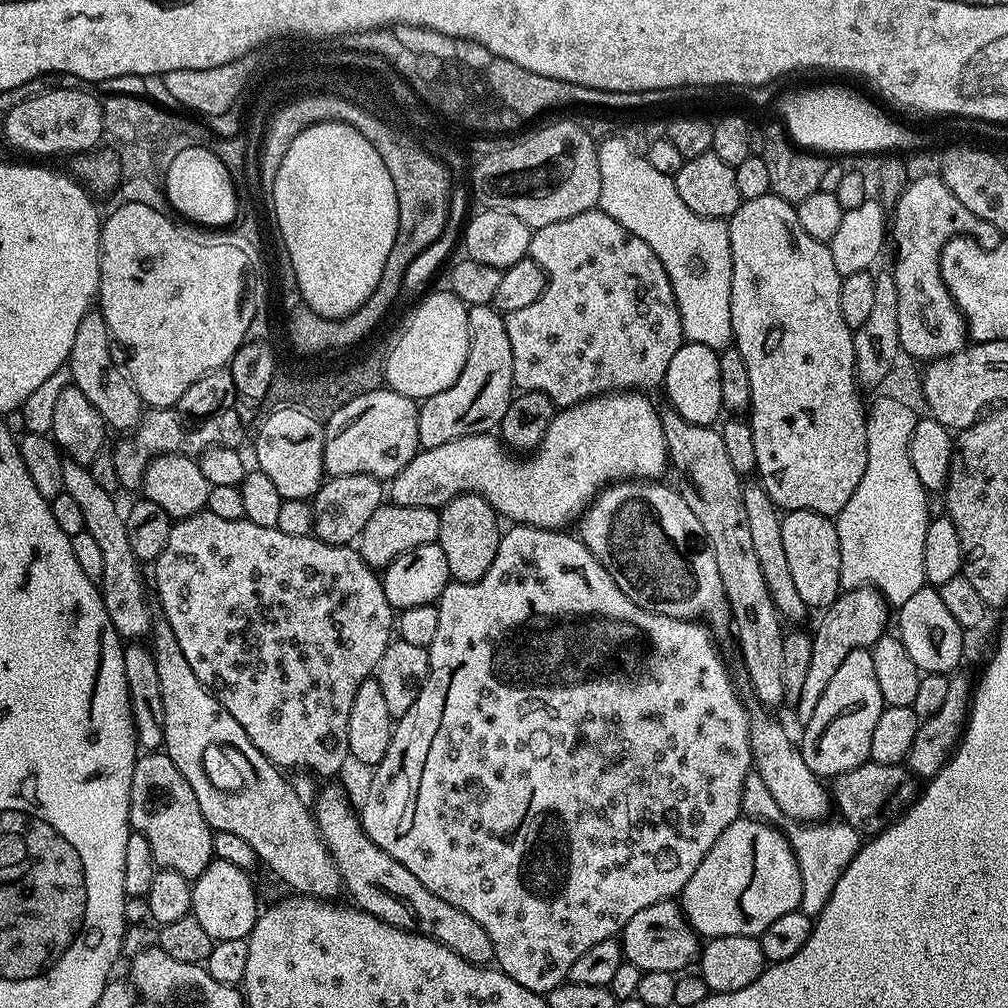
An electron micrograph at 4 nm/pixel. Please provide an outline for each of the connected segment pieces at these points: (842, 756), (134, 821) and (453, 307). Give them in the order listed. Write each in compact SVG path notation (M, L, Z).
M867 648L850 650L842 666L830 678L826 691L814 709L814 718L803 725L804 737L799 737L798 747L806 766L821 778L835 778L869 763L870 738L874 726L885 710L882 690L878 690L878 677L874 674L874 658Z
M144 752L137 755L134 766L134 778L130 782L130 818L131 831L142 834L146 842L150 842L150 850L154 850L154 862L157 869L169 868L178 874L195 878L206 870L206 866L214 859L212 855L212 838L214 830L206 822L198 798L194 798L194 790L190 790L190 782L182 778L182 770L174 766L167 752Z
M450 290L431 292L409 314L396 345L388 352L388 361L385 359L382 364L387 387L417 402L428 400L434 394L442 394L442 390L450 390L450 386L458 382L458 374L462 374L466 366L472 337L468 325L469 305L463 304Z

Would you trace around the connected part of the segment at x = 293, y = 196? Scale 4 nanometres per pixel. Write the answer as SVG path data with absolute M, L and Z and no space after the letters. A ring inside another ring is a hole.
M324 120L302 129L298 138L290 142L282 166L278 166L278 174L270 185L270 192L270 208L280 227L278 236L289 252L297 286L317 307L318 314L340 316L341 310L356 308L364 296L374 294L398 234L398 198L386 162L382 162L378 150L374 150L370 142L354 130L354 126L342 124L339 120Z

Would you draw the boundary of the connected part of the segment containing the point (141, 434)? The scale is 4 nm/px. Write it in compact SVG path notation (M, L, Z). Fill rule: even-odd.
M235 407L223 408L216 413L214 419L204 418L199 422L189 422L184 413L176 408L148 408L141 415L135 428L123 438L117 439L120 441L117 442L116 448L111 449L114 458L114 474L118 474L121 489L139 489L144 482L146 466L150 466L155 456L163 456L165 452L169 452L196 458L207 448L214 448L217 445L221 448L239 449L240 443L244 440L244 432L246 432L246 426Z

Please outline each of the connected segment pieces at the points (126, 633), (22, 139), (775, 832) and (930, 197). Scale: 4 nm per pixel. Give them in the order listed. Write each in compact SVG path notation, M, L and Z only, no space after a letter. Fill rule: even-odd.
M65 459L62 482L64 492L70 494L70 498L74 498L74 502L78 502L78 507L82 510L84 531L88 532L90 538L94 538L94 542L98 542L98 547L102 549L103 569L98 587L114 630L128 642L147 637L152 631L154 613L148 609L148 600L144 597L144 580L140 577L142 564L136 559L134 550L130 550L130 538L126 538L124 516L116 509L117 497L102 490L102 486L94 482L91 467L76 464L70 459Z
M79 86L73 88L52 88L49 92L40 92L37 96L28 96L20 100L4 116L4 140L20 152L29 152L29 157L60 156L63 152L88 154L97 147L100 139L105 139L104 105L99 95L84 91Z
M741 818L710 846L710 854L690 874L678 903L697 937L759 937L782 914L797 911L802 898L802 878L787 835L771 823Z
M939 175L920 176L903 185L899 196L895 197L896 213L890 216L890 240L896 243L896 269L891 269L894 278L894 286L898 290L898 338L900 339L900 351L905 357L913 361L931 362L941 360L955 352L960 352L969 343L968 327L964 325L964 315L959 306L954 302L950 290L940 273L940 255L942 246L950 242L956 236L970 236L983 248L997 248L1002 239L1002 234L990 222L978 218L978 214L970 214L958 198L941 180Z

